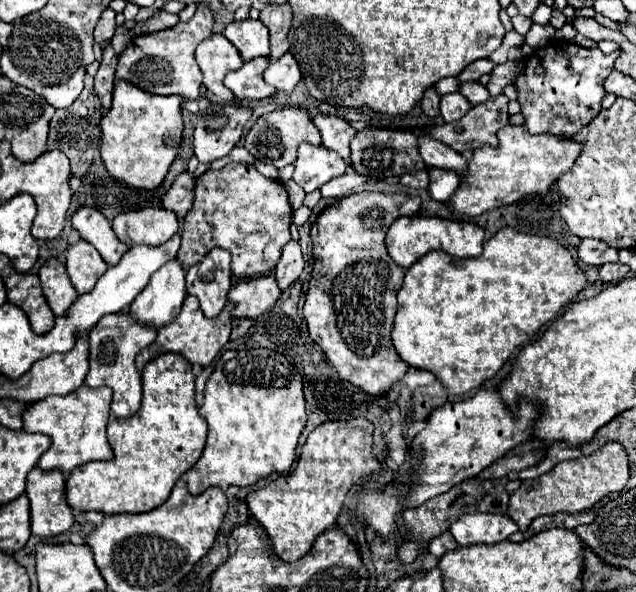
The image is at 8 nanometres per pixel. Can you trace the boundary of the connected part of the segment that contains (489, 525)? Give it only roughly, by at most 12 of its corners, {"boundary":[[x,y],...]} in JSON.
{"boundary":[[465,514],[451,524],[459,546],[497,544],[519,526],[503,514]]}

